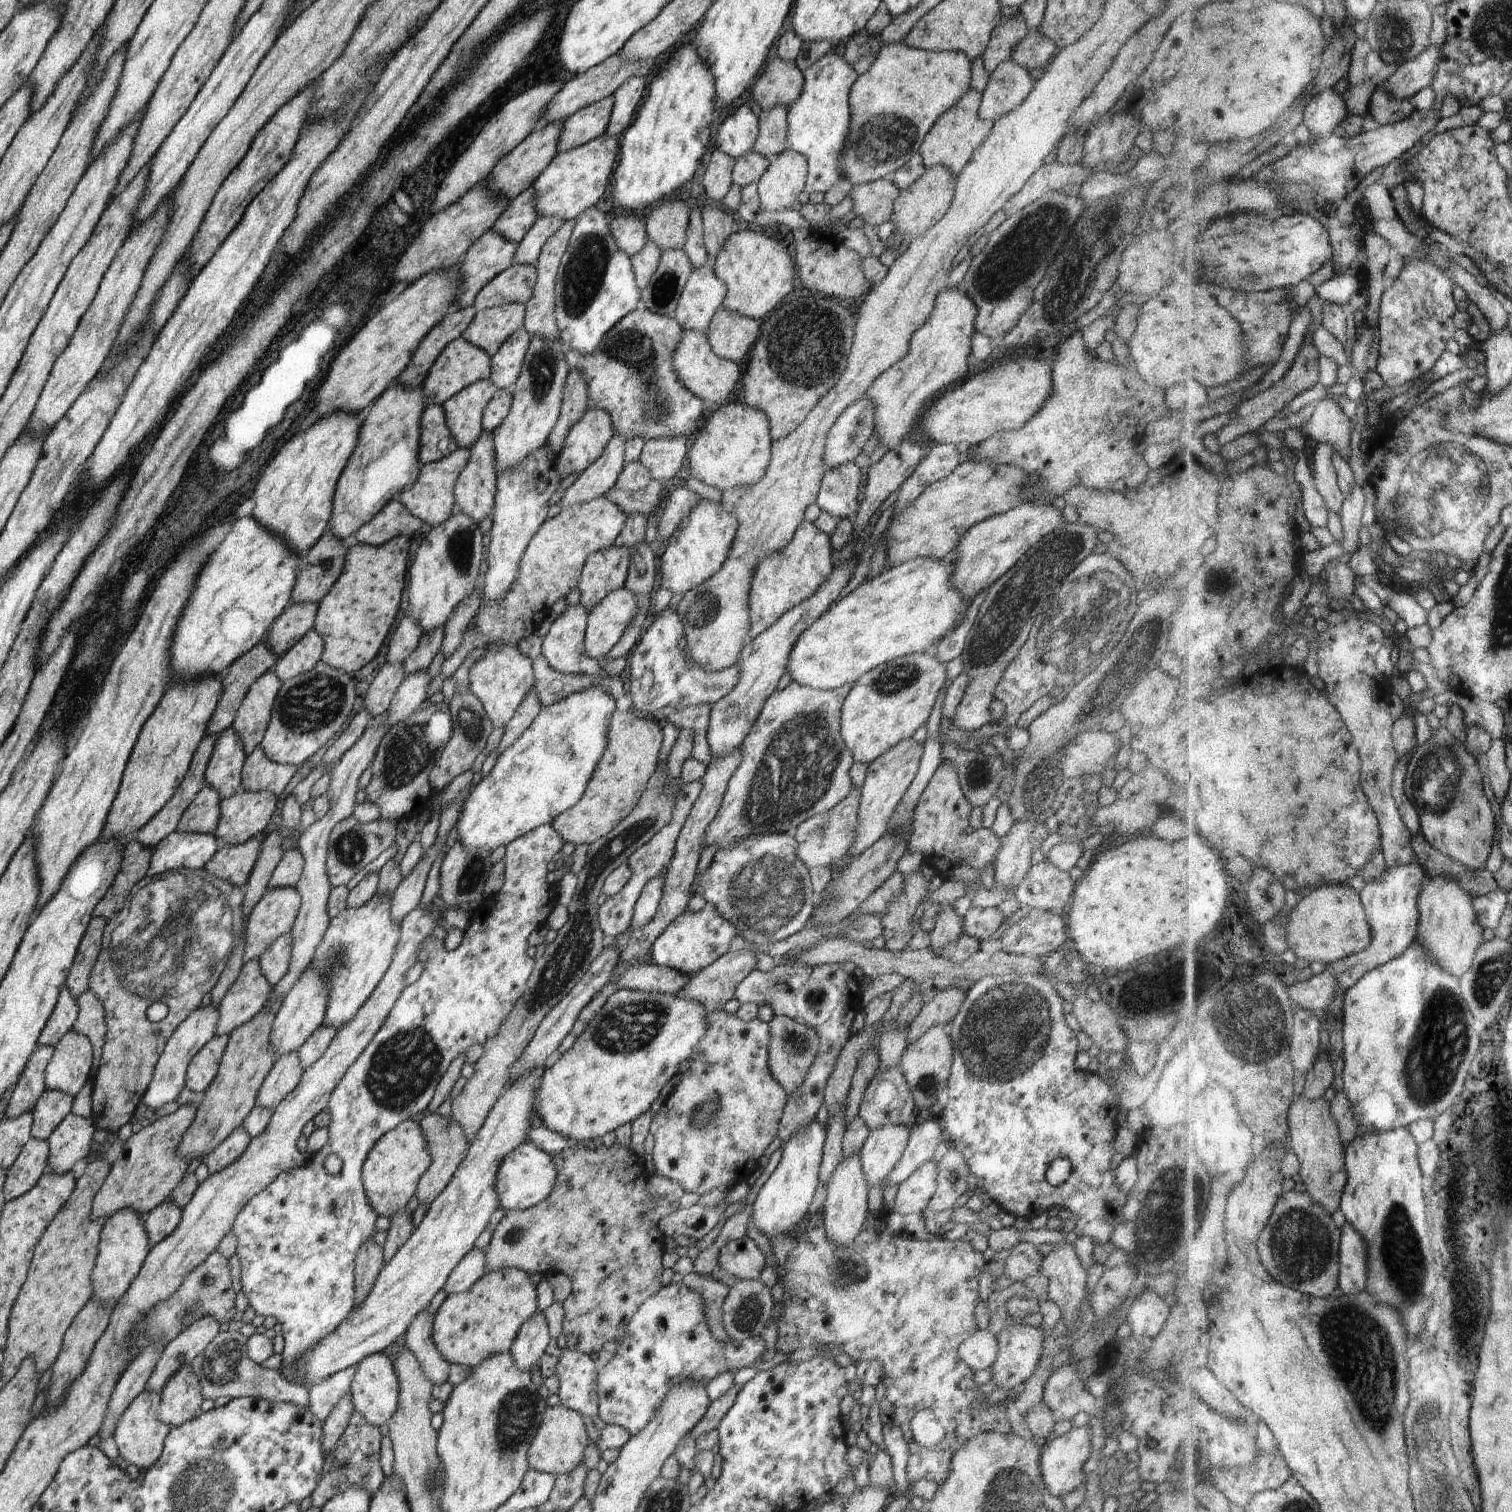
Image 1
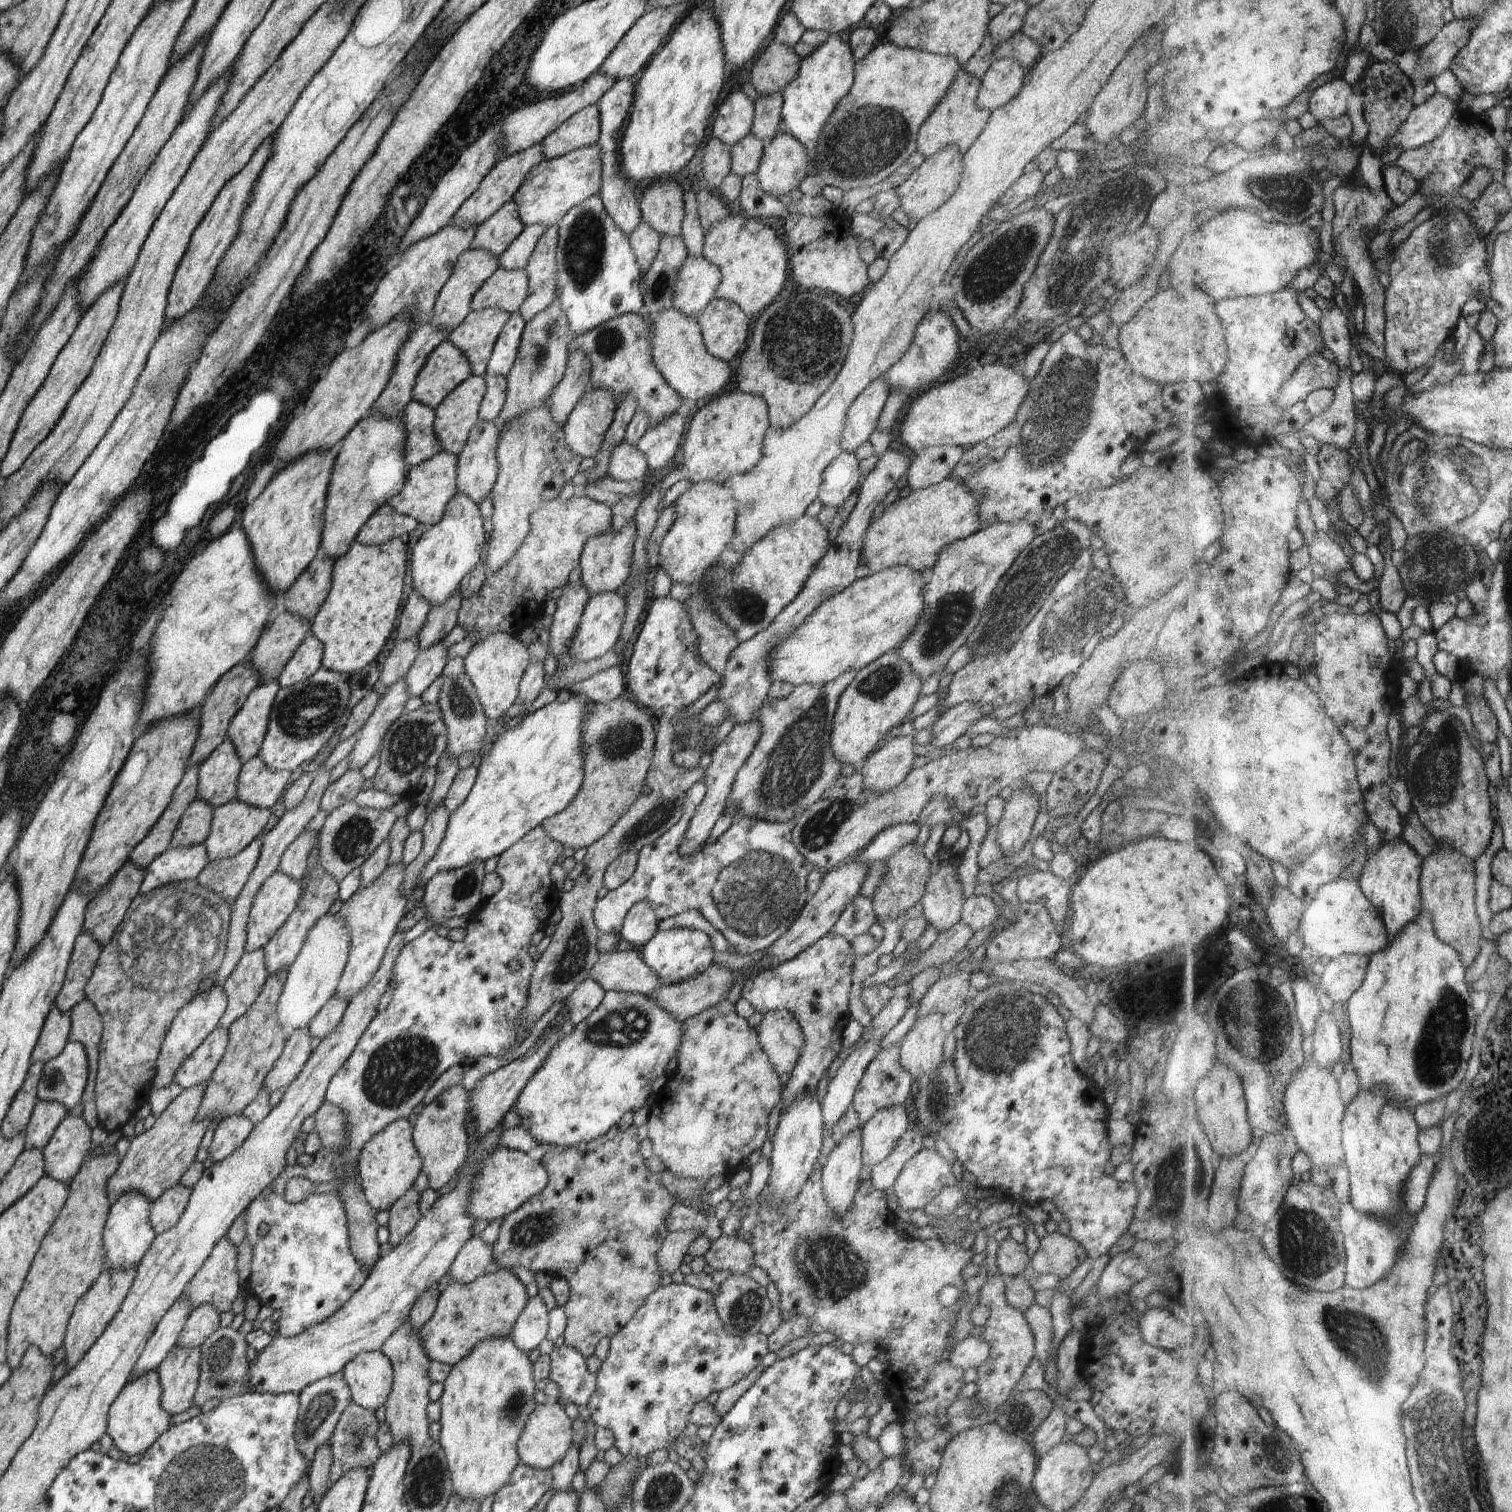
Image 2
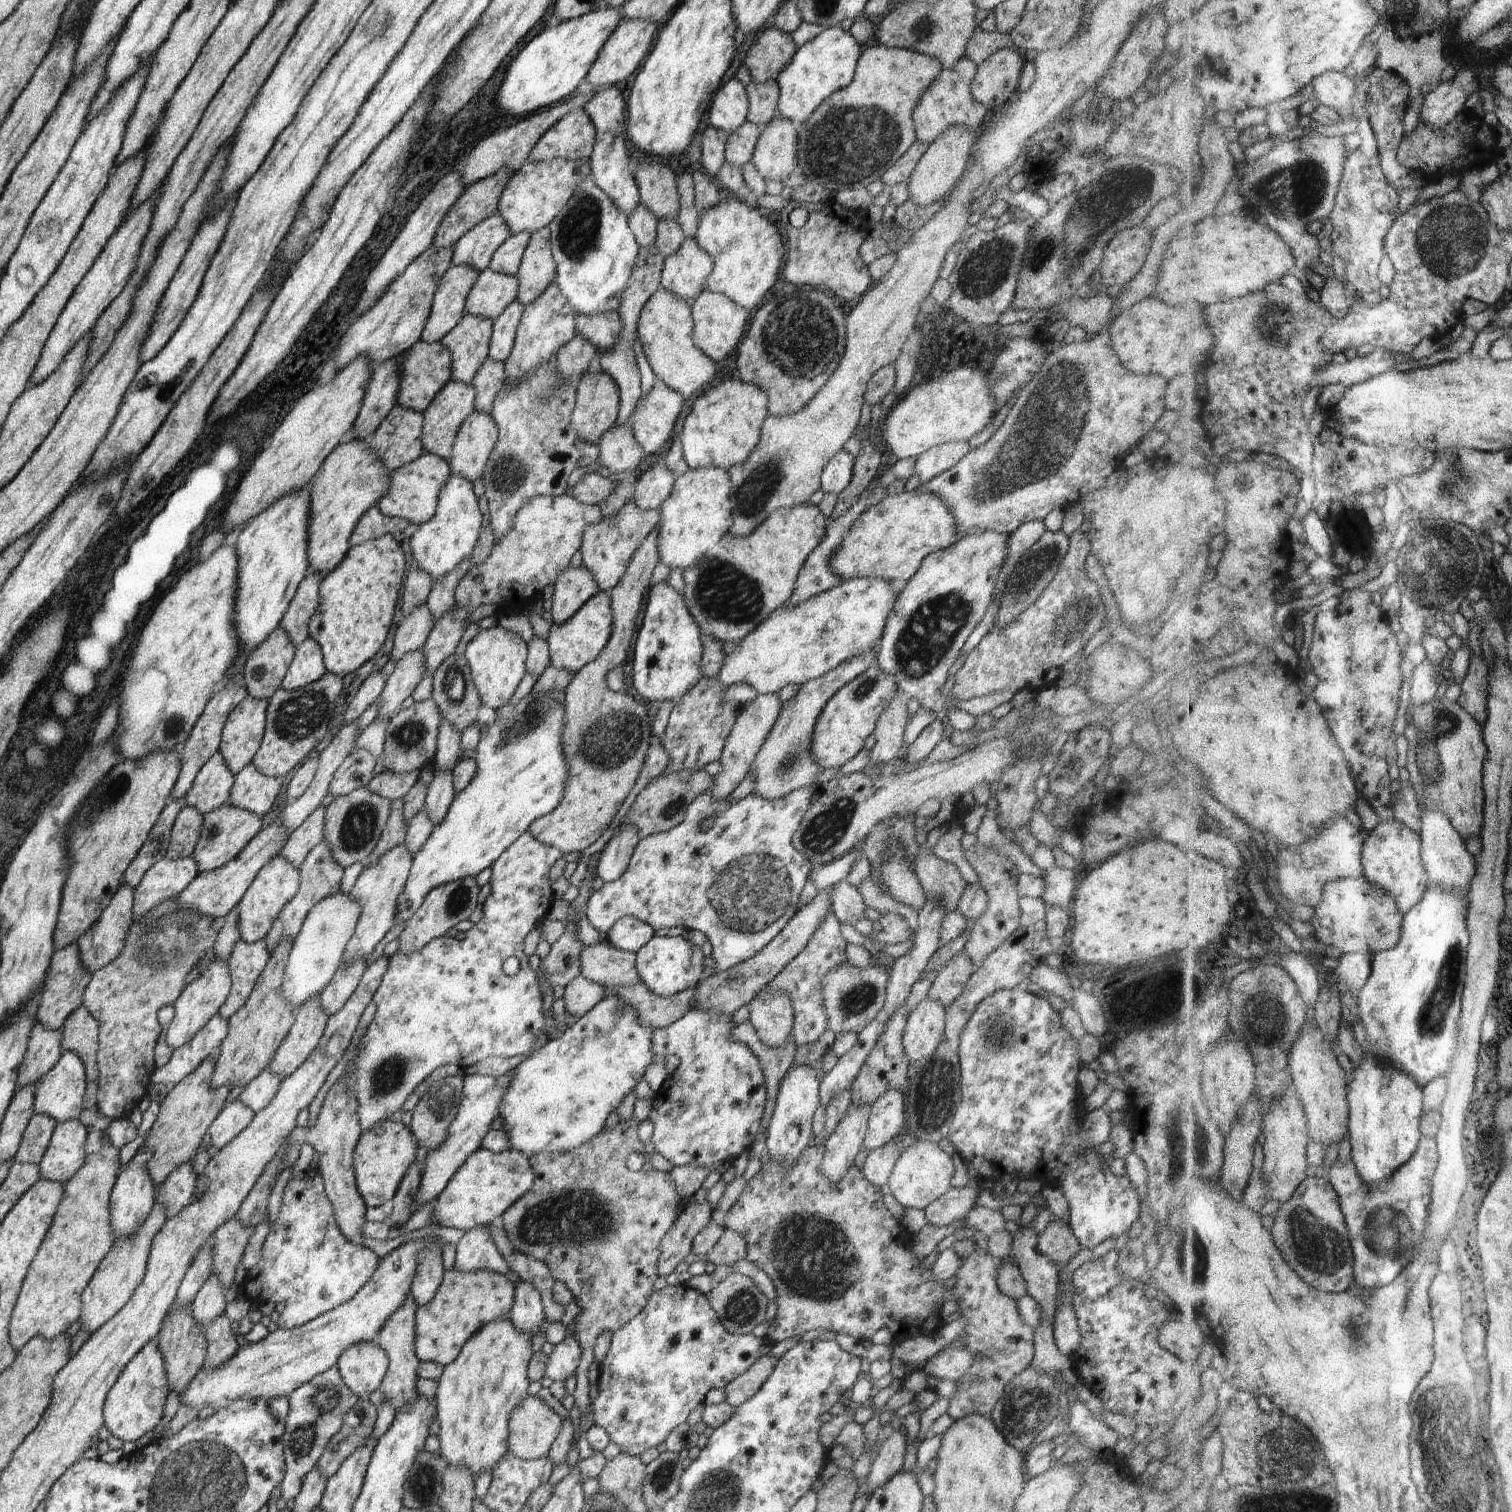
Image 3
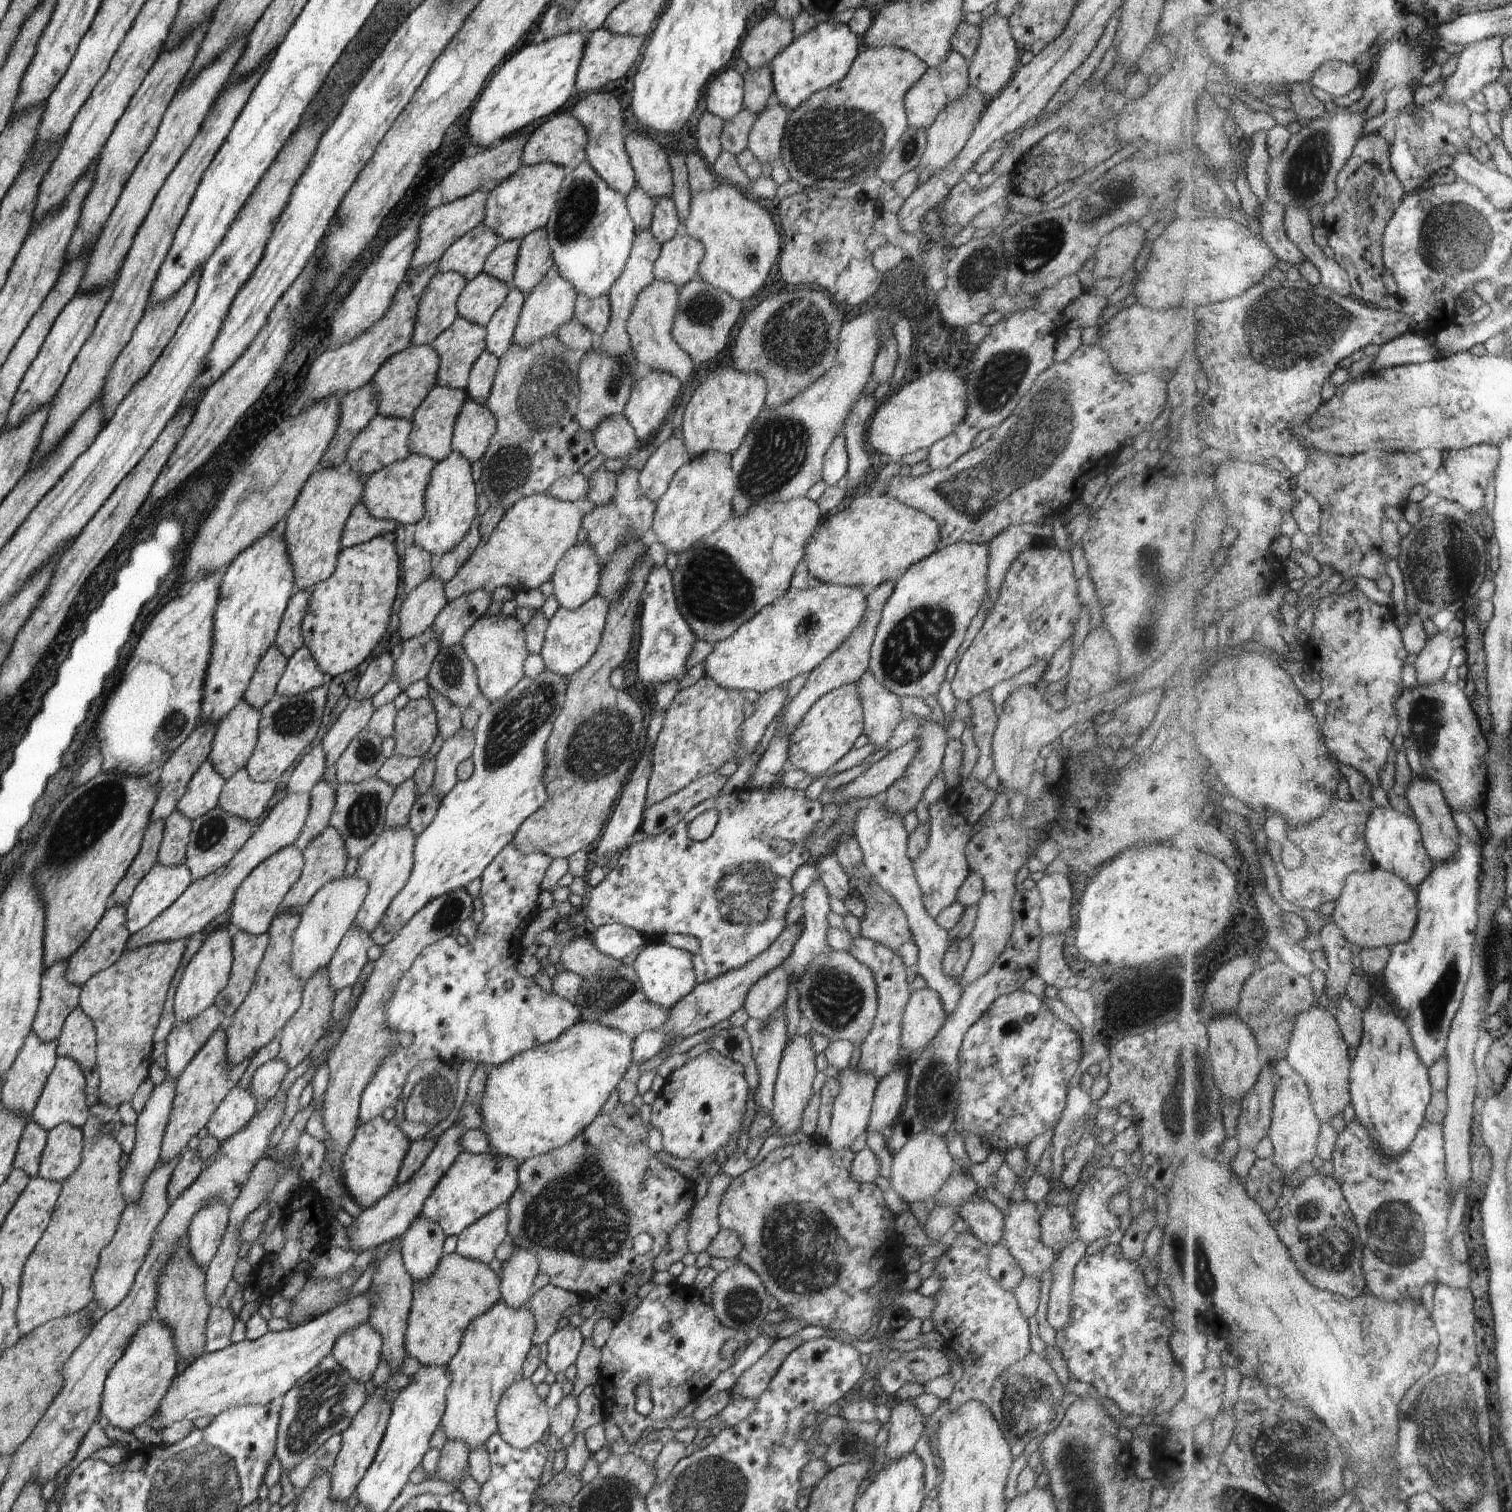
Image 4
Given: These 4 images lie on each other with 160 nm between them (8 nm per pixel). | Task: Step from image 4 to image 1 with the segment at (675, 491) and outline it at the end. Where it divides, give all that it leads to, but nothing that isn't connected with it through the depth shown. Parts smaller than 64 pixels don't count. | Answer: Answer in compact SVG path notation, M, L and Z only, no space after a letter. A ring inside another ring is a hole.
M701 499L700 504L692 508L692 512L684 522L686 530L682 530L680 534L676 530L668 540L666 552L660 556L662 578L658 582L673 595L686 594L692 588L710 580L726 561L737 532L736 518L722 502L714 503Z

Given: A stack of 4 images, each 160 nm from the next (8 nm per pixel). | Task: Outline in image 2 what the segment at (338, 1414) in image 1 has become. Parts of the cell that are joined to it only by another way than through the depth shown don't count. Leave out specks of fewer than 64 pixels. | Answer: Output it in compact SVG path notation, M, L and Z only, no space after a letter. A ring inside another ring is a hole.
M330 1440L326 1444L322 1444L312 1458L308 1480L310 1484L310 1495L313 1497L313 1503L319 1504L320 1498L325 1496L325 1493L330 1488L328 1478L332 1465L332 1452L330 1452Z

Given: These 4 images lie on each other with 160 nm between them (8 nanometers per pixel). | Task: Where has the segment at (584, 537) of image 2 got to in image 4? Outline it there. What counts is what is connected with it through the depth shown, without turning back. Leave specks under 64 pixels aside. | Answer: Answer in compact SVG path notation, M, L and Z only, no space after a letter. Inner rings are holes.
M545 493L518 500L510 510L505 511L490 538L480 541L476 552L457 570L455 578L443 584L446 598L453 601L478 589L492 593L500 586L530 590L551 581L558 562L576 544L582 518L594 507L595 504L587 498L574 502L560 501Z

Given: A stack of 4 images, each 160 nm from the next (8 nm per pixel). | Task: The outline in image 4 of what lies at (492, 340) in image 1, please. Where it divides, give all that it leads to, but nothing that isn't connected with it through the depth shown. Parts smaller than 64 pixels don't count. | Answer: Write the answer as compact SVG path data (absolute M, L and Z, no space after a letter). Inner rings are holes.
M458 317L450 328L442 332L432 342L432 348L440 356L440 368L438 368L438 376L436 378L437 385L452 389L467 390L470 370L472 370L474 362L480 358L480 354L487 350L486 334L485 327L478 326L478 324L470 322L466 318Z

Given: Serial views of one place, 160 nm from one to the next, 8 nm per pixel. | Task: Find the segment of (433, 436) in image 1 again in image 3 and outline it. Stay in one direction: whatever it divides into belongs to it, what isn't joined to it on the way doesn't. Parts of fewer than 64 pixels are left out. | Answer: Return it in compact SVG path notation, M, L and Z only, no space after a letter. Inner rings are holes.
M398 404L382 420L367 444L392 472L426 453L422 446L422 426L422 412Z

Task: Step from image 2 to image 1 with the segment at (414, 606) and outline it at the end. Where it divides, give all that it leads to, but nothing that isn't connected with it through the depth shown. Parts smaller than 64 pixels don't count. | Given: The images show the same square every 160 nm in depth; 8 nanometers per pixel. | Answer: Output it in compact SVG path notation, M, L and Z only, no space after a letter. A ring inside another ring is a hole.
M407 613L400 620L398 628L396 628L396 631L392 635L390 646L388 646L386 663L396 664L398 662L398 664L404 664L408 656L418 647L420 636L422 636L420 626Z

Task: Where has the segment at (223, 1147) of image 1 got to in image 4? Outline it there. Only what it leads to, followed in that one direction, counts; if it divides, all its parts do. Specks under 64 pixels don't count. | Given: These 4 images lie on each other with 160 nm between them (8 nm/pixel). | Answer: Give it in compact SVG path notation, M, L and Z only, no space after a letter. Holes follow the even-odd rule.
M238 1086L232 1088L205 1126L209 1135L220 1142L233 1137L254 1118L256 1103L248 1090Z

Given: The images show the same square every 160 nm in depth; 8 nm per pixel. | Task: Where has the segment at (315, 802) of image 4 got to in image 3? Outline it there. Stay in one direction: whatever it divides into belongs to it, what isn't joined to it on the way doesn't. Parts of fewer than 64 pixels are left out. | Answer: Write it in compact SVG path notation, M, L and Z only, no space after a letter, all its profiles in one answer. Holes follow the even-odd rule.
M316 808L302 826L298 826L282 846L279 855L288 860L296 870L304 863L306 856L314 846L318 846L324 839L325 808Z

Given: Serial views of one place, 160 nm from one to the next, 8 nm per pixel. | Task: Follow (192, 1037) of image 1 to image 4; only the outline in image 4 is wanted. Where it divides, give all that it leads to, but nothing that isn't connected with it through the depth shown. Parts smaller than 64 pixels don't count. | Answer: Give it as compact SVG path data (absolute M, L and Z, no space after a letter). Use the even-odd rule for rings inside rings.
M225 921L218 922L217 929L203 939L202 946L182 974L182 980L178 984L175 993L174 1012L176 1021L186 1022L206 1008L214 1006L216 996L228 986L228 981L233 963L232 929Z

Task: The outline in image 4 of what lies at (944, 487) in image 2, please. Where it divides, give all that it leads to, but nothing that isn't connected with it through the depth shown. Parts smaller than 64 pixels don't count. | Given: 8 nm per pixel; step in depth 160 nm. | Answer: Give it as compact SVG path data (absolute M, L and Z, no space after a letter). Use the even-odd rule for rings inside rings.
M872 493L871 495L856 496L856 500L843 512L826 515L820 528L806 542L802 562L808 568L810 575L814 576L816 580L820 580L821 584L874 589L880 584L895 580L898 576L902 577L906 570L910 569L910 566L936 552L941 547L939 543L938 522L934 518L930 518L926 512L914 510L892 496Z

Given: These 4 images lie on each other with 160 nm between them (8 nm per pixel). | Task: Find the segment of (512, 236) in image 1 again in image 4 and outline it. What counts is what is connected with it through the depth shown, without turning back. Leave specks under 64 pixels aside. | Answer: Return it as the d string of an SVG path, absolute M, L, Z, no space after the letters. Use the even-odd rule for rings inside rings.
M481 223L449 246L438 263L438 272L458 272L466 280L472 281L483 272L490 252L503 242L494 230Z

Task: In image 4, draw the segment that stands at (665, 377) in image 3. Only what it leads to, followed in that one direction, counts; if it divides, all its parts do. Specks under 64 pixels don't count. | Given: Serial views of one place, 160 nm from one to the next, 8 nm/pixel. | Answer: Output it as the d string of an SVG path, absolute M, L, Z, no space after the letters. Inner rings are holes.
M655 279L650 282L650 286L646 286L638 294L636 304L630 312L630 318L626 322L626 330L628 330L634 354L639 362L646 364L654 371L669 373L686 386L699 367L694 365L694 360L686 354L686 350L678 346L678 342L674 342L670 334L674 326L676 310L678 310L678 287Z

